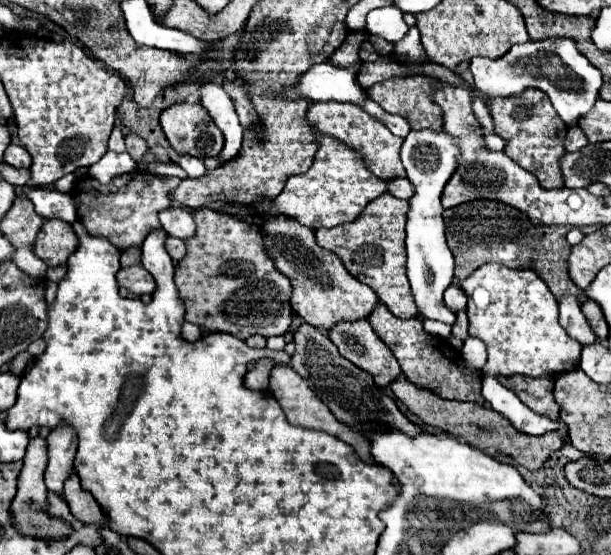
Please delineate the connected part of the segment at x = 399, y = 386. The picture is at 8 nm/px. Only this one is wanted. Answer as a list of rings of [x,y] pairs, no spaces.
[[[398,377],[396,381],[390,383],[390,389],[392,393],[404,401],[408,405],[408,409],[420,419],[424,421],[426,425],[432,425],[432,427],[438,427],[454,437],[458,437],[462,443],[470,443],[472,447],[476,449],[488,449],[488,447],[494,447],[510,457],[514,457],[522,467],[530,469],[530,471],[536,471],[538,467],[544,465],[544,461],[550,457],[552,451],[560,449],[562,443],[564,443],[564,437],[566,437],[566,429],[560,429],[560,431],[552,431],[552,433],[546,433],[546,435],[538,435],[538,437],[530,437],[526,433],[520,433],[516,431],[500,413],[496,413],[494,409],[490,407],[484,407],[484,405],[476,405],[476,403],[462,403],[462,401],[448,401],[448,399],[442,399],[440,395],[436,395],[434,391],[430,393],[430,389],[422,389],[414,383],[410,383],[406,377]]]

